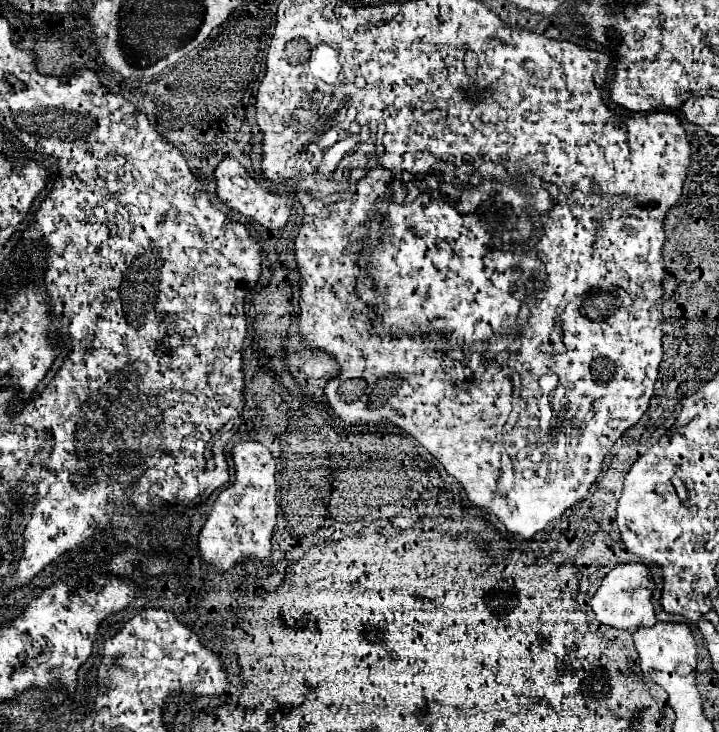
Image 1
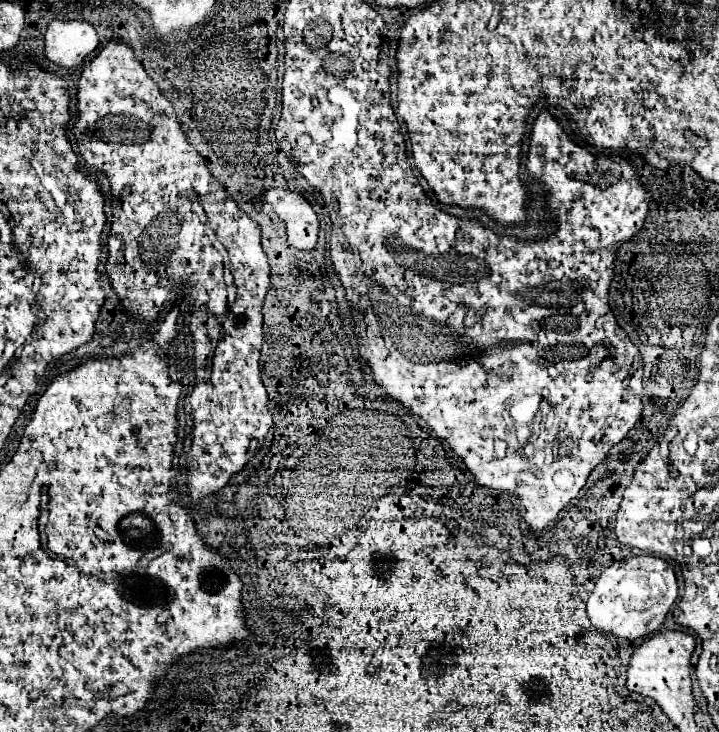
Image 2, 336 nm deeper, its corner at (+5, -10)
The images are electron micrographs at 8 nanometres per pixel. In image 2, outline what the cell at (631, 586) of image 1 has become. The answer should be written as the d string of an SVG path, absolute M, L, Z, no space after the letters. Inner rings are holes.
M639 555L615 561L601 573L587 601L587 615L595 629L633 641L659 631L675 599L677 579L673 567L661 557Z

